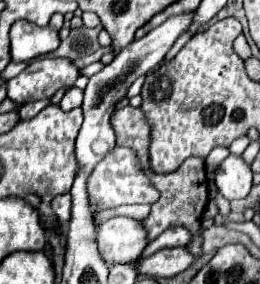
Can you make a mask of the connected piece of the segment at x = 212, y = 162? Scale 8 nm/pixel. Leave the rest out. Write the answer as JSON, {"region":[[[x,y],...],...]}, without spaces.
{"region":[[[215,147],[215,149],[207,155],[207,159],[205,159],[205,163],[207,163],[207,173],[213,173],[227,155],[229,155],[229,149],[227,149],[227,147]]]}

